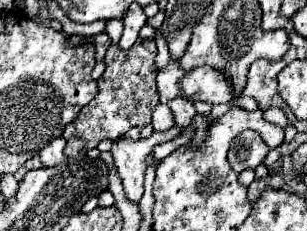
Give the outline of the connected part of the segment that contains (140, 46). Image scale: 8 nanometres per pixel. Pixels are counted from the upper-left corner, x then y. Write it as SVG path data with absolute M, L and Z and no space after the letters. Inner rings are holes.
M139 38L129 50L119 50L119 46L109 46L105 54L105 72L97 80L99 92L95 98L81 108L75 118L75 132L67 140L65 156L83 156L87 150L95 148L103 138L119 138L133 126L147 126L151 122L151 108L159 102L155 86L155 42Z

